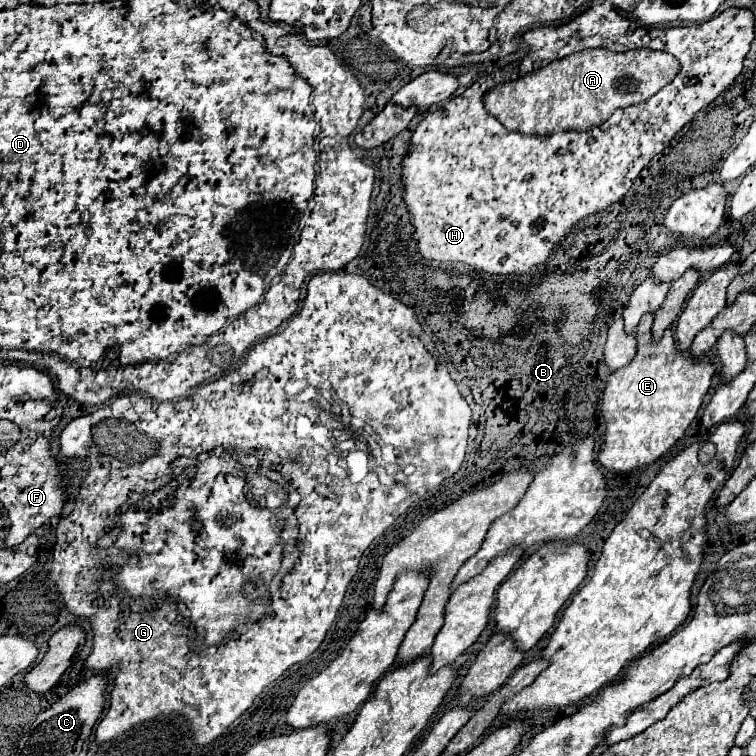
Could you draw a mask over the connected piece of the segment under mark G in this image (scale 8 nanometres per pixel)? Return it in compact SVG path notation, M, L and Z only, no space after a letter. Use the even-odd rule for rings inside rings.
M328 272L316 274L308 282L308 296L306 296L304 306L298 312L298 316L294 316L282 332L278 332L278 334L266 338L264 342L256 344L250 350L246 362L238 370L234 370L232 374L228 374L228 376L224 376L224 378L220 378L220 380L216 380L212 384L198 386L190 396L186 396L182 400L172 400L172 402L160 402L160 400L154 400L154 398L142 398L142 396L136 396L136 394L120 396L120 398L104 404L96 412L92 412L88 416L74 418L70 424L64 426L64 430L60 432L60 438L58 438L60 454L62 456L80 456L80 460L84 464L88 464L88 476L84 476L84 480L80 484L78 498L74 500L74 510L66 518L62 518L58 528L56 528L56 544L54 544L52 566L50 566L48 576L54 580L54 584L58 588L62 588L60 590L62 596L64 594L72 596L72 598L68 598L68 596L64 598L64 602L68 600L68 604L72 604L72 608L70 608L72 614L76 618L85 618L92 626L94 646L92 646L90 656L86 658L86 668L94 670L94 672L108 672L108 674L112 674L112 678L116 682L112 692L110 692L110 706L106 710L106 716L100 720L100 724L96 728L96 742L110 742L110 740L118 738L120 734L128 732L132 726L136 726L136 724L140 724L144 720L154 720L158 714L172 714L172 712L176 712L190 726L188 730L190 730L190 736L192 736L194 744L198 748L202 748L202 746L210 744L212 740L216 740L244 710L248 710L252 706L254 698L272 680L276 680L280 674L284 674L284 670L288 670L292 664L306 660L320 646L320 642L324 640L330 624L334 622L334 616L336 616L336 612L338 612L338 608L342 604L344 592L346 592L350 580L354 578L354 574L358 570L358 560L360 560L362 552L370 546L370 542L376 536L380 536L388 526L392 526L394 520L400 514L404 514L418 496L422 496L426 490L438 486L444 478L456 474L458 468L462 466L462 460L464 460L464 454L466 454L466 440L468 440L468 426L470 426L470 406L464 400L464 396L460 394L460 386L450 378L450 372L448 372L444 360L438 354L432 354L426 348L426 344L420 340L420 334L422 334L422 326L416 320L414 310L408 308L406 304L394 300L390 294L384 294L382 290L372 286L364 276L358 276L358 274L328 274ZM318 390L320 390L322 398L326 398L330 402L330 412L344 424L344 428L346 430L354 430L354 434L358 438L366 440L368 446L366 452L370 454L370 470L372 470L376 462L377 475L382 488L356 488L356 485L352 485L349 480L346 480L346 489L349 486L349 492L346 492L340 498L333 494L327 486L323 484L317 485L312 494L304 496L302 502L296 506L298 528L300 528L299 536L299 531L286 531L286 520L280 518L280 508L288 504L288 492L284 490L284 484L268 480L268 476L262 474L262 468L253 469L254 456L250 456L240 462L238 458L234 458L228 452L238 448L240 456L246 456L252 450L256 450L256 456L260 458L260 464L268 466L268 468L278 468L280 465L280 470L284 470L282 468L283 464L300 466L300 456L297 462L296 456L290 454L292 452L292 443L282 442L282 432L284 432L282 415L286 411L284 400L305 402L305 399L309 399L308 401L312 401L317 397ZM216 446L224 446L226 452L216 456L214 452L210 452ZM200 452L208 452L208 456L204 460L198 460L196 472L188 474L190 478L184 484L178 484L176 490L174 490L174 486L166 486L164 490L160 490L158 492L158 496L160 496L158 504L150 502L148 508L144 508L142 500L140 500L138 508L128 510L128 512L120 512L120 506L126 502L128 492L152 492L152 490L158 490L160 488L160 478L164 474L172 474L170 462L174 458L184 456L184 454L186 456L198 456ZM118 512L120 512L118 524L116 524L116 530L118 530L116 538L118 540L114 540L114 548L118 548L120 554L114 554L105 558L88 556L90 548L96 544L96 540L102 536L102 532L106 532L108 528L114 528L114 522L116 522L114 514L118 514Z

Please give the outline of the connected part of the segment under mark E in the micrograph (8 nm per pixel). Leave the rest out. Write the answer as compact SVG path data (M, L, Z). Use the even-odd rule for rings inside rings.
M652 314L642 316L636 328L638 350L634 360L610 374L602 394L602 418L606 424L598 462L610 472L632 472L656 462L668 452L696 418L698 408L712 384L714 368L708 362L686 358L666 330L660 342L650 340Z

